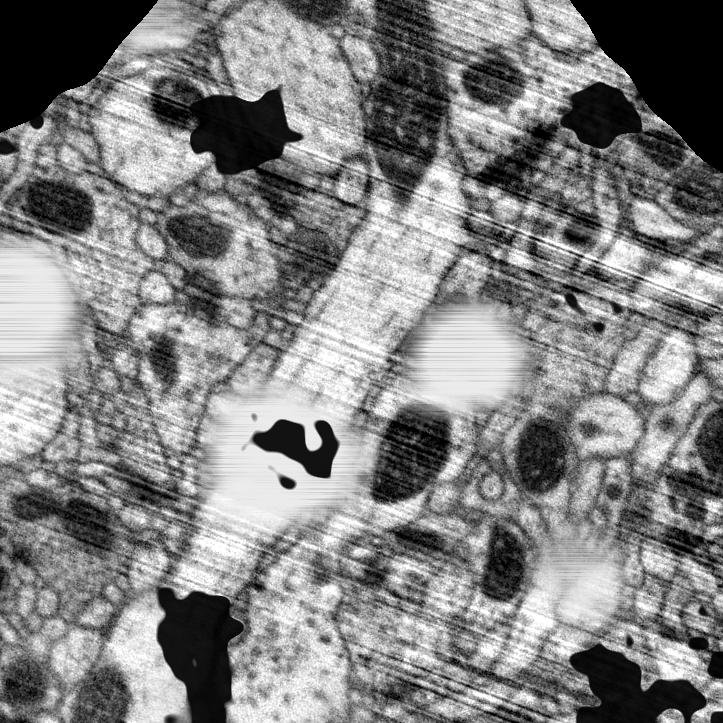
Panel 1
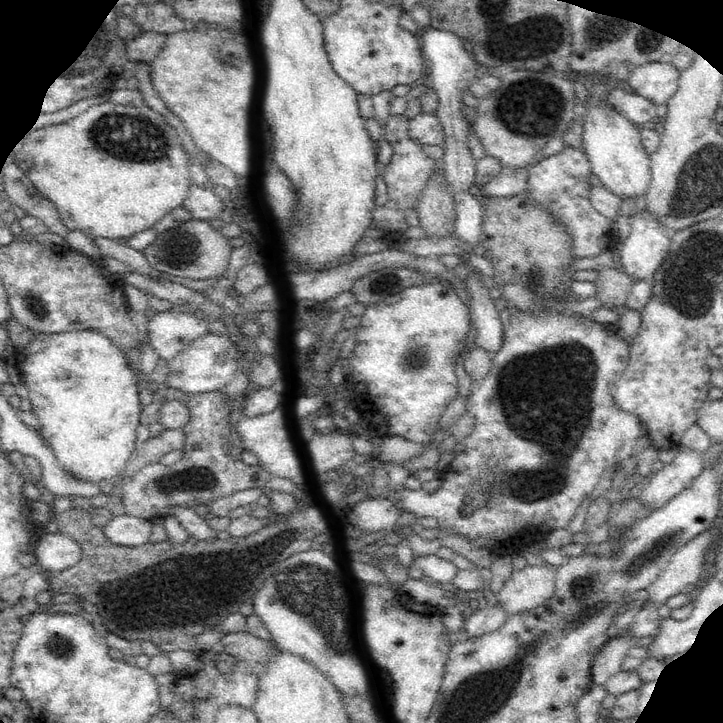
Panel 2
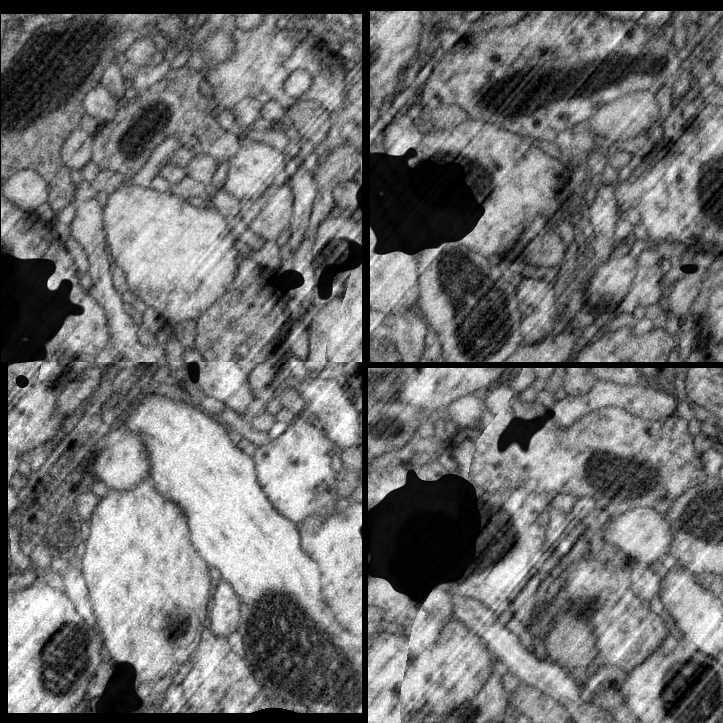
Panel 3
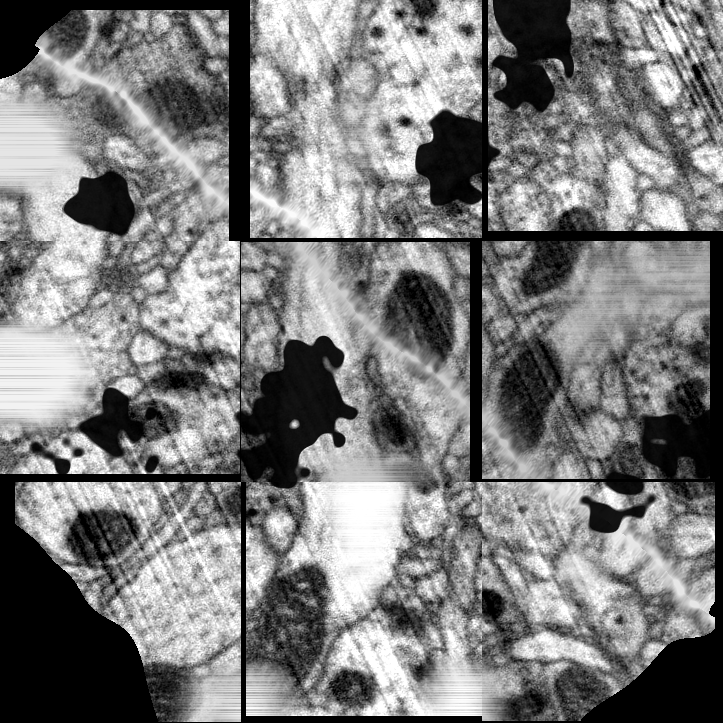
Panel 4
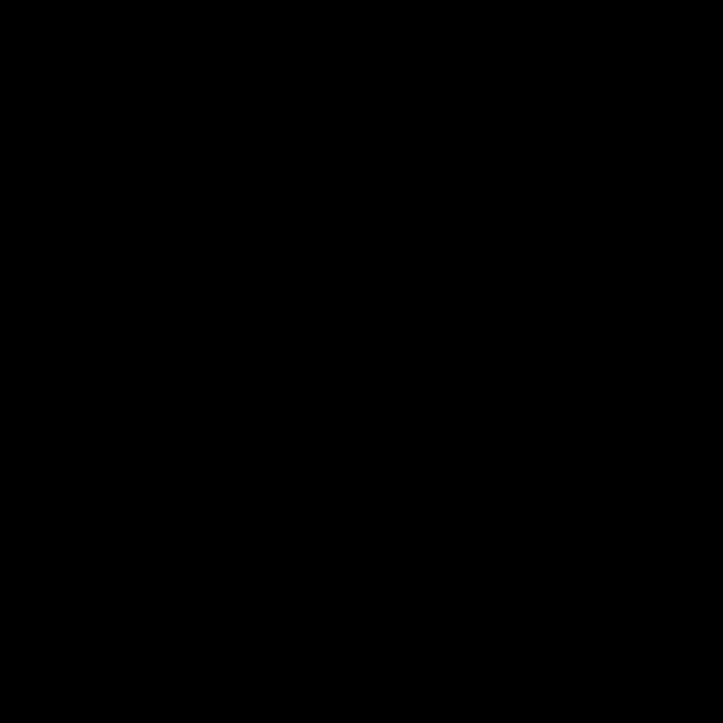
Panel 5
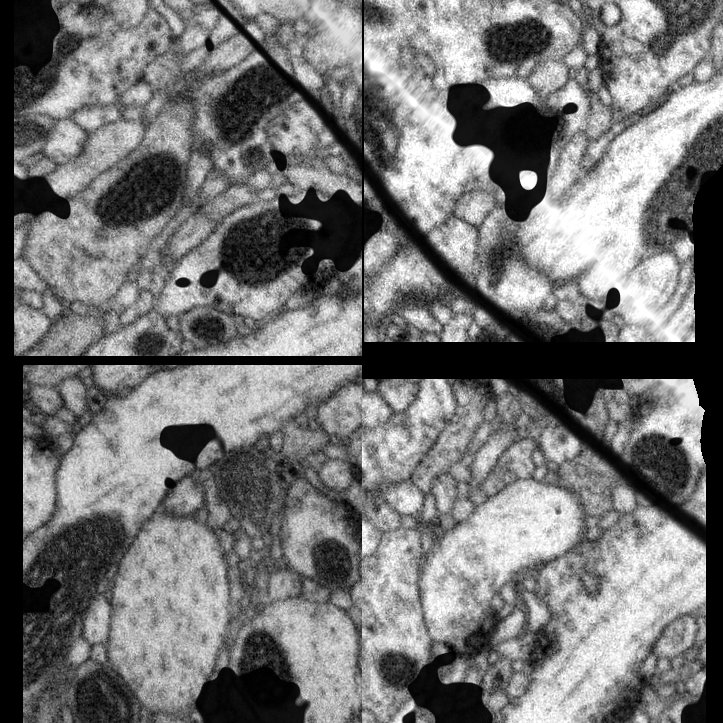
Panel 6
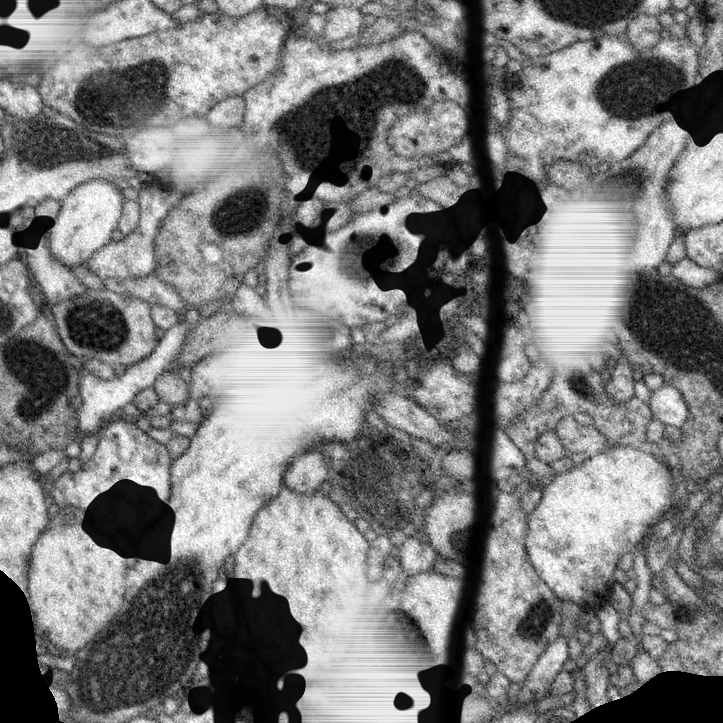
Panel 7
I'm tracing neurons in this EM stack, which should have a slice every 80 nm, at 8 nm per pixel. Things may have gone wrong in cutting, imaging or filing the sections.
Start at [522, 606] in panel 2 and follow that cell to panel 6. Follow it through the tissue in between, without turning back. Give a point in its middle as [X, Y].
[325, 51]

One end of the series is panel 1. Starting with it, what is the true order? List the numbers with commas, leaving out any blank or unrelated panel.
1, 4, 6, 7, 2, 3

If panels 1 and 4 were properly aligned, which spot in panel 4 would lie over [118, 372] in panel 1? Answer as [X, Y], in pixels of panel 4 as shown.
[147, 261]

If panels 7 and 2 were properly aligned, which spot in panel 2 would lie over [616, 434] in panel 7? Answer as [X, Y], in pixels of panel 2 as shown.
[137, 474]

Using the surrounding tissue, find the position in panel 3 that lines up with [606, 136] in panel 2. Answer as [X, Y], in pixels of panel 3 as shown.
[702, 620]

